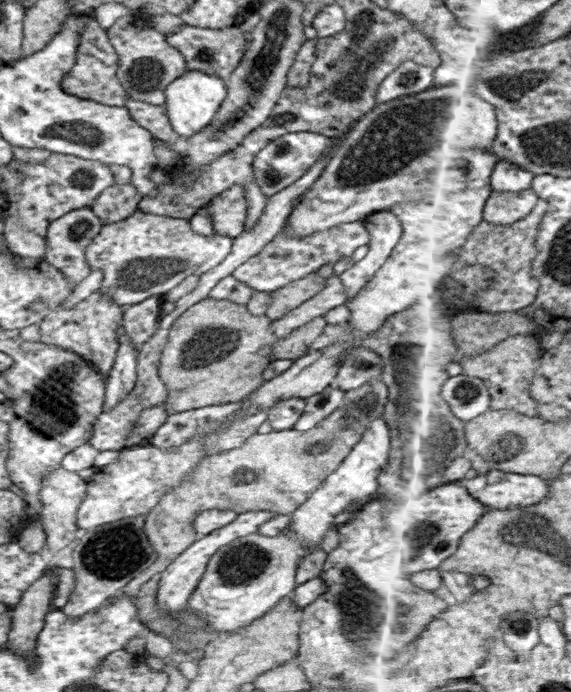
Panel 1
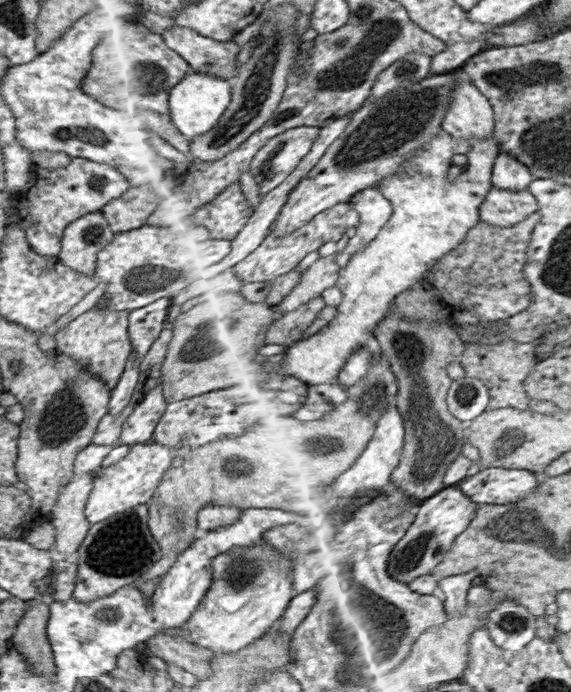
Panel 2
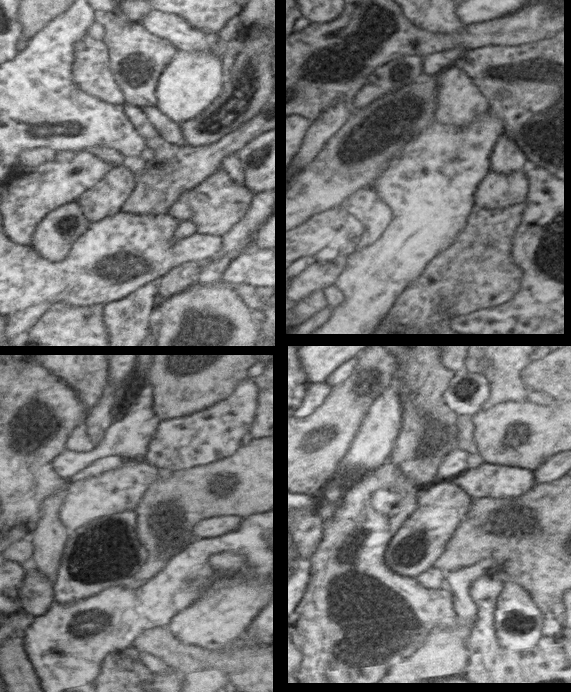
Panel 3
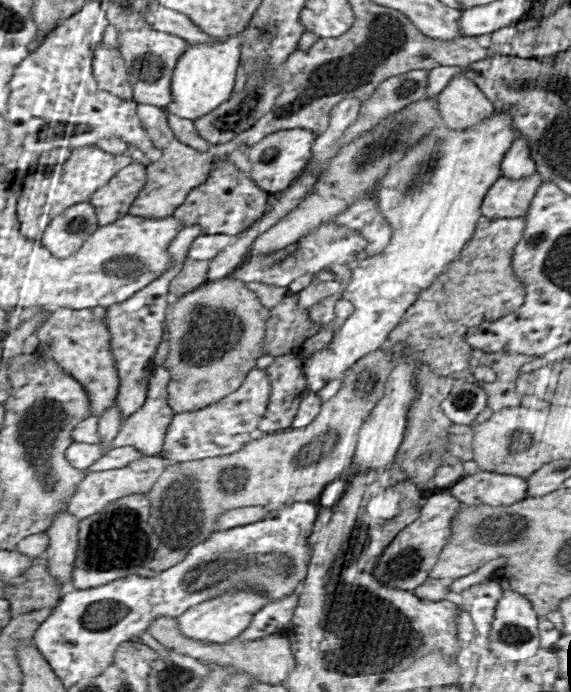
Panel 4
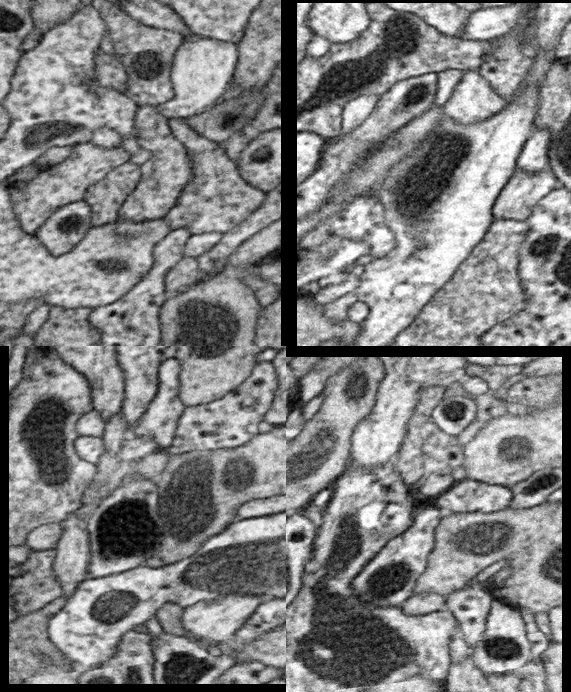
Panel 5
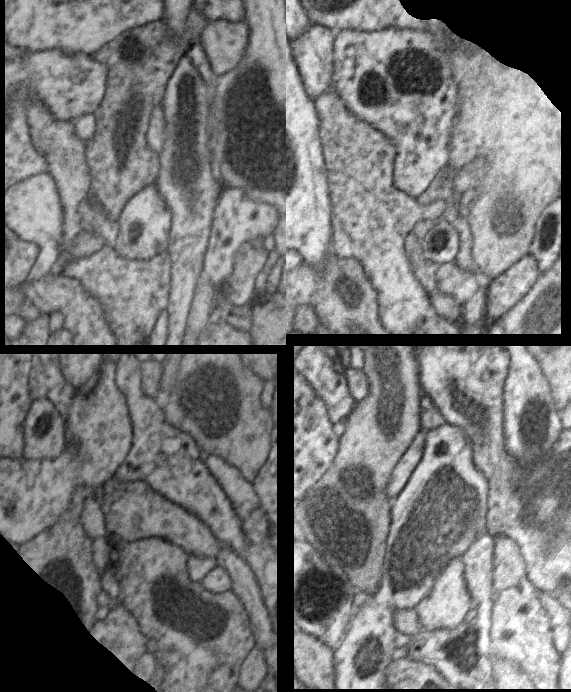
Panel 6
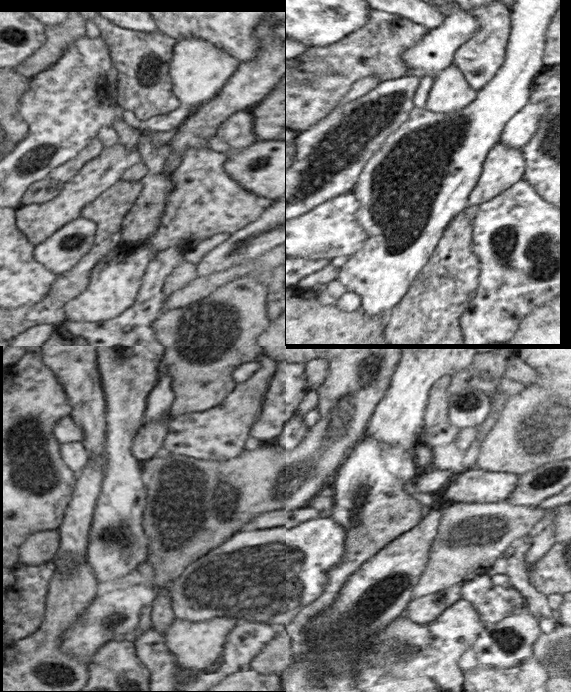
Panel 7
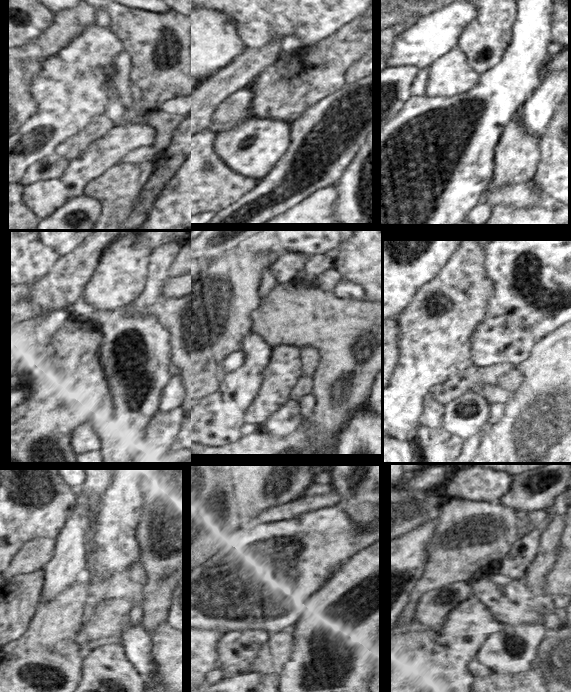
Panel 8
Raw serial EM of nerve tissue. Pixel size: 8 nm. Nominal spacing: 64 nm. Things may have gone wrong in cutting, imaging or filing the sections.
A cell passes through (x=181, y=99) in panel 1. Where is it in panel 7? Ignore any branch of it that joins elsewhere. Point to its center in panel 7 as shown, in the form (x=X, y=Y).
(x=199, y=71)

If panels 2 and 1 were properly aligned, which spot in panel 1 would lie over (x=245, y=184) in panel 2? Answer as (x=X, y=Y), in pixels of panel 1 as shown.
(x=245, y=182)

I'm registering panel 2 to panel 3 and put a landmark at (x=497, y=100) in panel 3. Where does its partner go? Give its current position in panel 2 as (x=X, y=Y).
(x=502, y=104)

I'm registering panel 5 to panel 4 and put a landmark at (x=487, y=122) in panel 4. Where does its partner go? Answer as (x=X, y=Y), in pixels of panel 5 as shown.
(x=498, y=124)

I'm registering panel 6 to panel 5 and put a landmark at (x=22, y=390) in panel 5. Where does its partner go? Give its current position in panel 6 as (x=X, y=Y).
(x=129, y=589)

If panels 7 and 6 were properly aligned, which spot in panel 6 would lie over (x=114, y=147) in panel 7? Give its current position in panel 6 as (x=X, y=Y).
(x=19, y=322)

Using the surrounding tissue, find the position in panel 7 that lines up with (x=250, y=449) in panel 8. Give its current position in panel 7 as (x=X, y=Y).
(x=253, y=465)

